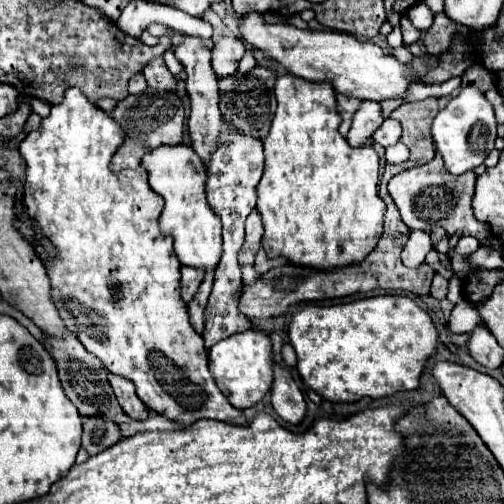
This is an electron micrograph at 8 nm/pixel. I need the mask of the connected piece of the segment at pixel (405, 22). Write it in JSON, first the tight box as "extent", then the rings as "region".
{"extent":[400,14,422,44],"region":[[[402,14],[402,16],[400,16],[400,28],[402,28],[402,36],[404,36],[404,42],[406,42],[406,44],[418,42],[418,38],[420,38],[422,32],[410,22],[408,14]]]}

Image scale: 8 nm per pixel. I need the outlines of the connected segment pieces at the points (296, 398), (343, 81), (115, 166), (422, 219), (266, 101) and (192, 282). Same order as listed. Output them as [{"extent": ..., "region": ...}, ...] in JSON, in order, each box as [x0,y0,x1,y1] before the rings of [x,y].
[{"extent":[272,366,306,424],"region":[[[276,366],[274,374],[274,386],[272,386],[272,406],[276,414],[286,420],[288,424],[300,424],[306,416],[306,402],[298,388],[298,384],[292,380],[292,376]]]},{"extent":[238,12,416,102],"region":[[[254,12],[252,14],[244,14],[238,20],[238,30],[240,30],[240,36],[244,38],[244,42],[248,42],[252,48],[258,48],[258,50],[266,52],[268,58],[280,62],[290,74],[298,74],[300,78],[306,78],[306,80],[312,80],[312,82],[330,82],[336,88],[338,94],[354,96],[354,98],[360,98],[360,100],[384,102],[388,98],[400,96],[412,84],[406,78],[406,72],[410,72],[410,74],[416,76],[416,72],[412,68],[404,66],[394,56],[386,56],[380,46],[376,46],[372,42],[362,42],[356,36],[346,34],[346,32],[334,32],[334,30],[332,32],[330,30],[300,30],[296,26],[282,24],[282,22],[270,24],[270,22],[264,20],[262,14],[254,14]]]},{"extent":[110,90,184,172],"region":[[[144,90],[140,94],[130,94],[128,98],[120,100],[116,108],[110,112],[122,130],[126,132],[126,142],[114,154],[110,168],[114,172],[124,168],[140,168],[140,160],[146,152],[162,146],[162,144],[180,144],[182,142],[182,128],[184,128],[184,106],[180,98],[168,90]]]},{"extent":[388,152,490,242],"region":[[[438,152],[432,162],[426,166],[416,166],[410,170],[404,170],[402,174],[396,174],[388,182],[388,192],[398,206],[402,222],[410,230],[432,230],[436,226],[444,228],[448,236],[454,232],[462,232],[464,236],[474,236],[480,242],[484,242],[490,236],[490,228],[474,218],[472,212],[472,196],[474,196],[474,180],[476,176],[472,172],[454,176],[442,166],[442,158],[438,158]]]},{"extent":[218,66,284,140],"region":[[[256,66],[246,74],[234,72],[226,78],[218,80],[220,90],[220,112],[226,122],[230,122],[234,128],[242,130],[242,134],[250,134],[252,138],[262,140],[268,130],[270,122],[274,118],[276,110],[276,98],[274,98],[274,82],[278,74],[284,74],[282,68],[268,68],[268,66]]]},{"extent":[180,266,204,304],"region":[[[182,266],[180,274],[182,274],[182,300],[188,304],[194,298],[204,274],[198,274],[198,270],[194,270],[190,266]]]}]

